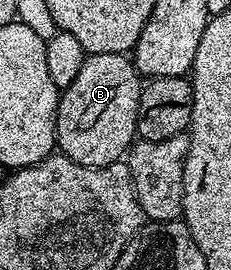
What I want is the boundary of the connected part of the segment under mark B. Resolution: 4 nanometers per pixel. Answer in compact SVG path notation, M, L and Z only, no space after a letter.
M89 54L73 83L62 90L56 113L59 153L83 166L121 161L137 141L142 75L128 54Z

